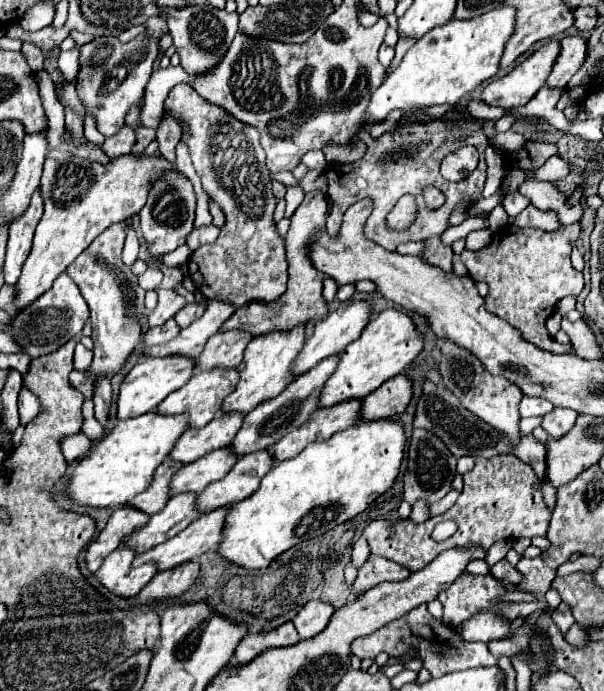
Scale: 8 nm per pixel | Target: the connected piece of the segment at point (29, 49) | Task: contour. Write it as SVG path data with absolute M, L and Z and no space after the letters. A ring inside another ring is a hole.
M24 44L24 56L28 60L28 66L34 72L40 72L44 68L44 56L42 56L42 52L34 44Z

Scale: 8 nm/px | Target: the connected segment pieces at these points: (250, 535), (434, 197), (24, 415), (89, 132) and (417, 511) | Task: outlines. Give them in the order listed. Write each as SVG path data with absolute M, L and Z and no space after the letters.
M398 418L358 422L342 432L336 432L330 440L310 444L298 456L284 460L282 464L276 464L262 478L260 488L250 498L230 508L230 516L226 518L224 538L220 542L218 552L232 564L244 568L266 568L270 560L274 560L278 554L286 552L288 548L296 546L298 542L322 536L334 526L352 520L354 516L362 514L378 496L382 496L386 490L392 488L400 472L404 446L406 446L406 434L404 434L402 420Z
M424 188L424 200L429 209L439 209L445 203L445 196L436 188Z
M26 388L20 390L18 396L18 412L20 416L20 424L26 426L38 414L40 406L38 406L38 398L34 398L34 394Z
M86 116L86 120L84 120L84 136L94 144L102 144L102 140L104 140L104 136L96 130L96 124L90 116Z
M416 502L412 506L412 514L410 514L410 520L420 524L420 522L426 522L430 518L430 512L428 512L428 506L424 502Z

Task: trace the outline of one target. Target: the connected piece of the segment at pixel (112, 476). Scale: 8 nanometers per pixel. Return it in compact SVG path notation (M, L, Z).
M158 412L120 420L114 430L108 432L106 438L102 438L92 452L78 462L68 482L68 494L88 506L118 508L120 504L126 504L126 500L132 500L138 492L148 488L158 464L168 458L178 442L178 436L182 436L186 428L186 416L162 416Z

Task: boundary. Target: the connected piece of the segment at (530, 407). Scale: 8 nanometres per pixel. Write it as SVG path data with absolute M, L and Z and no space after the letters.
M524 396L522 402L520 402L520 414L526 418L526 416L546 416L548 412L552 412L552 404L544 398L530 398L530 396Z

